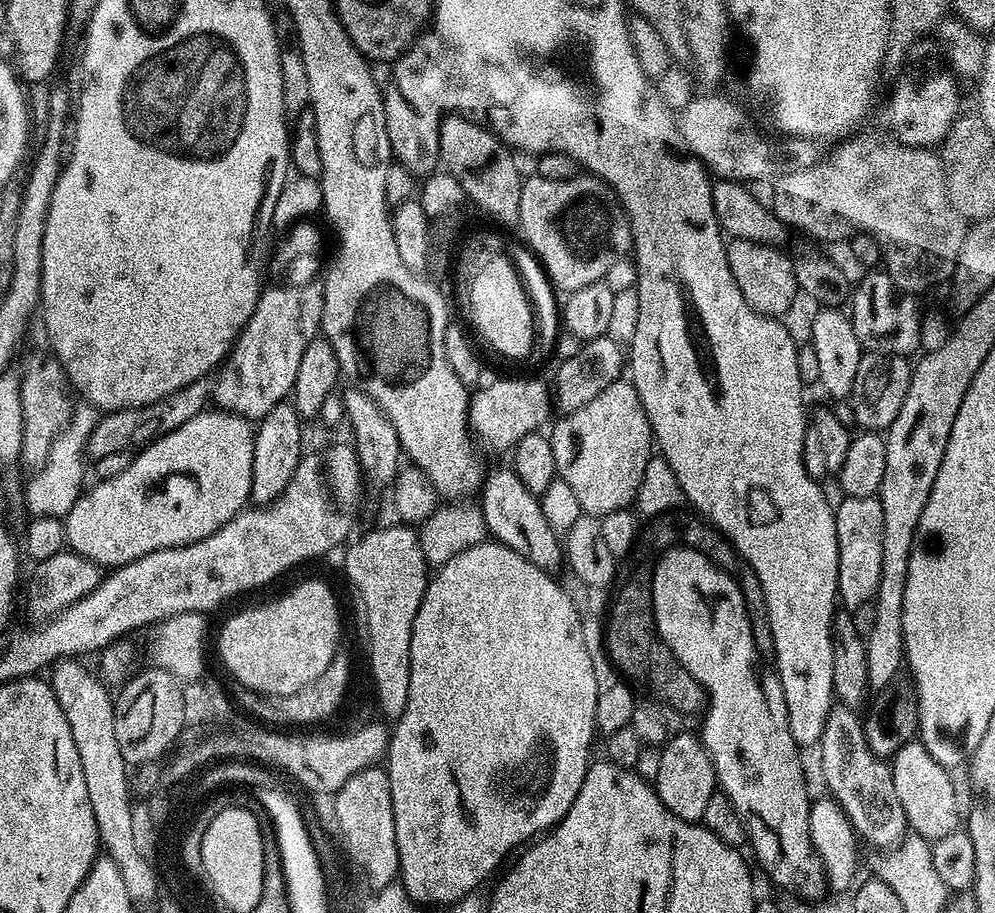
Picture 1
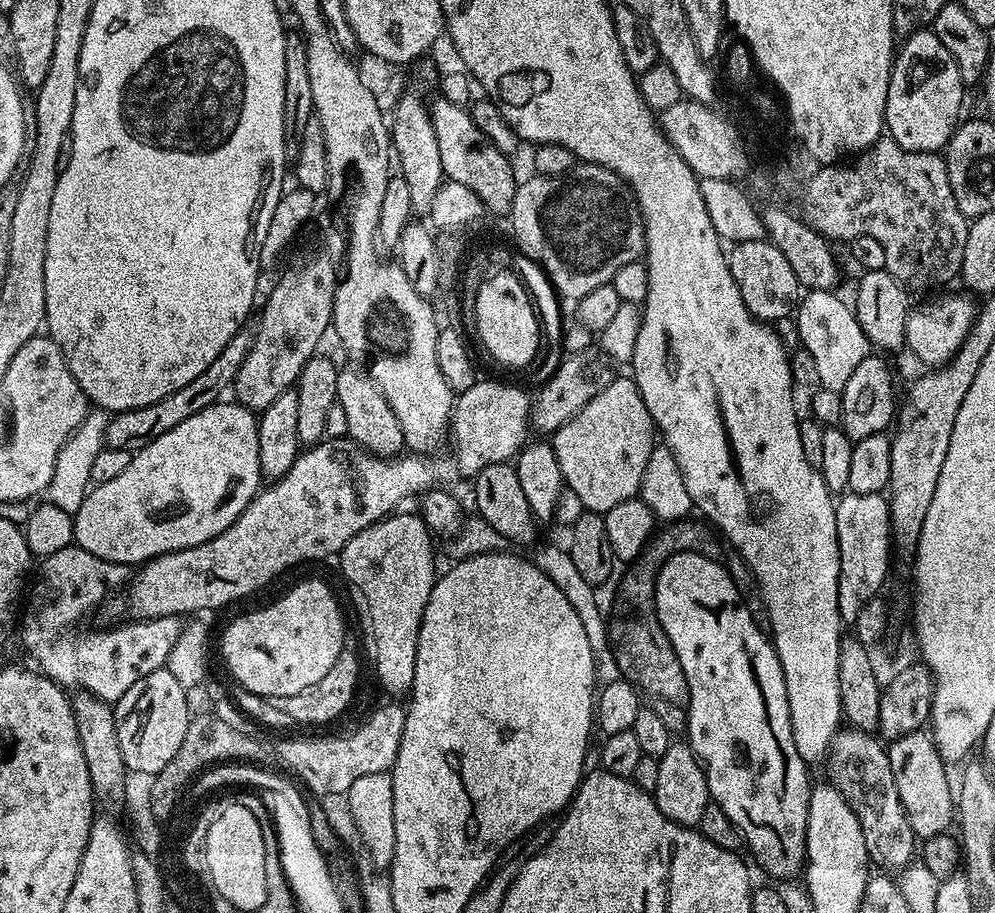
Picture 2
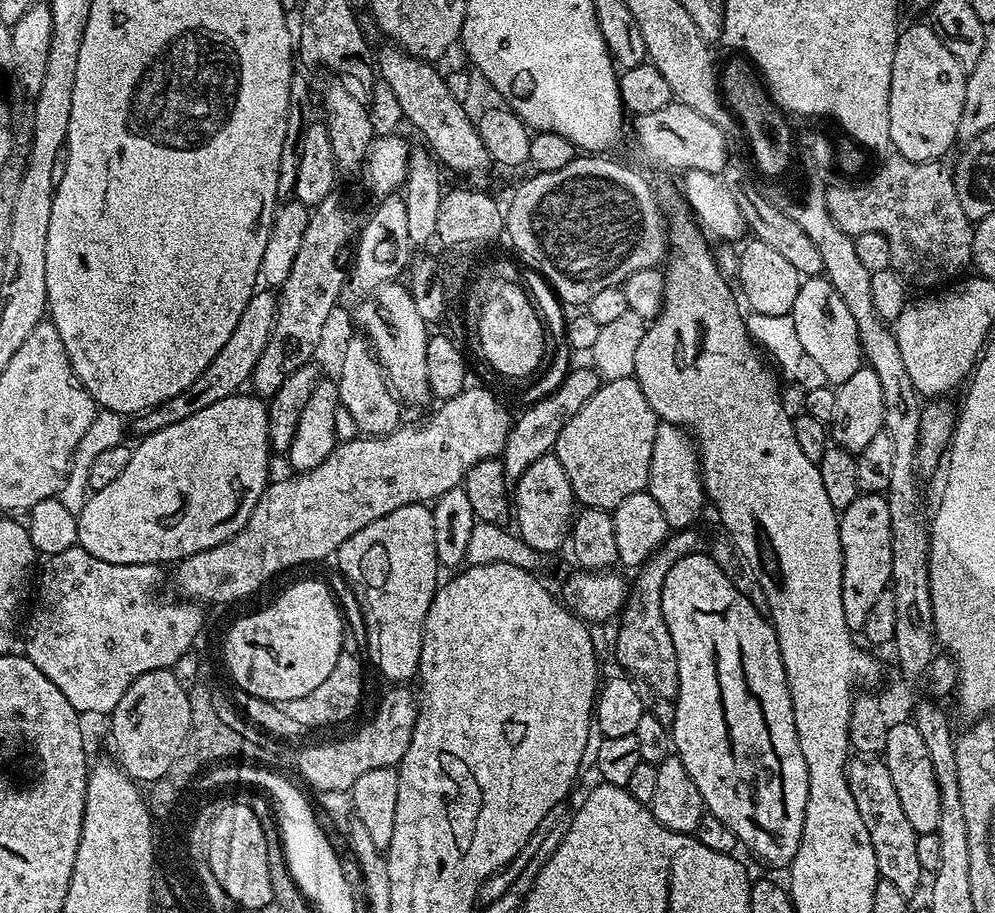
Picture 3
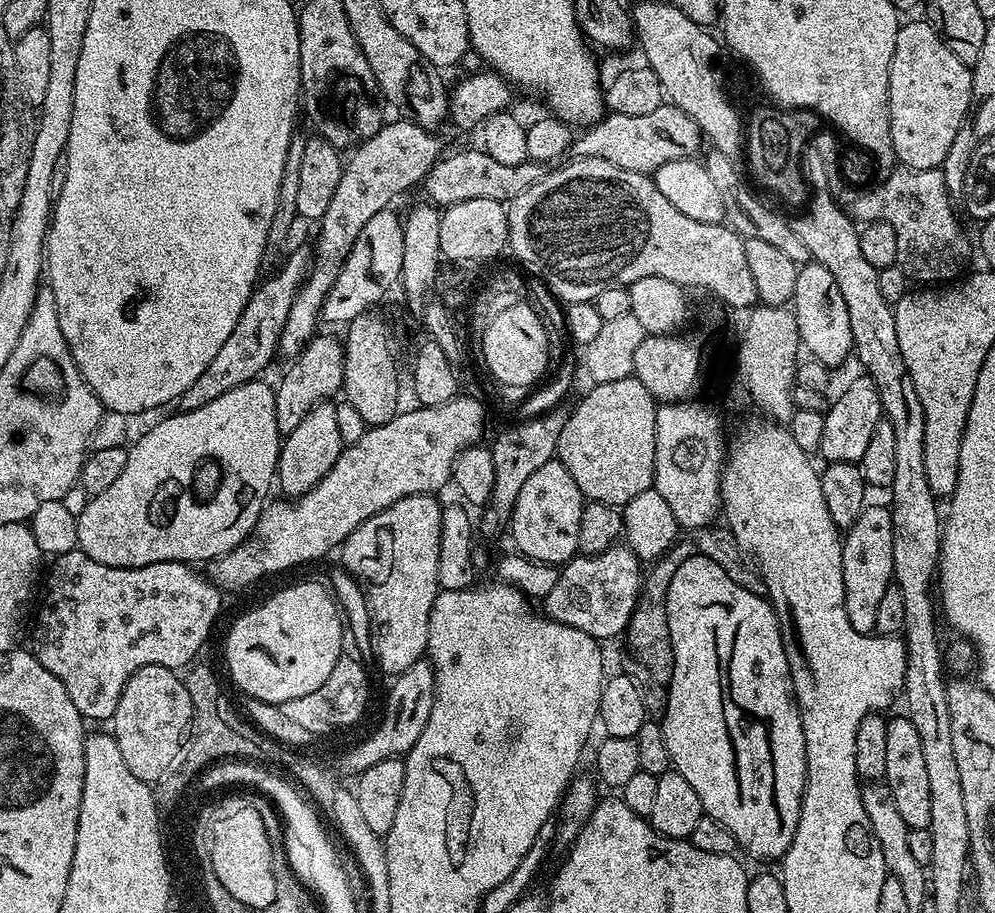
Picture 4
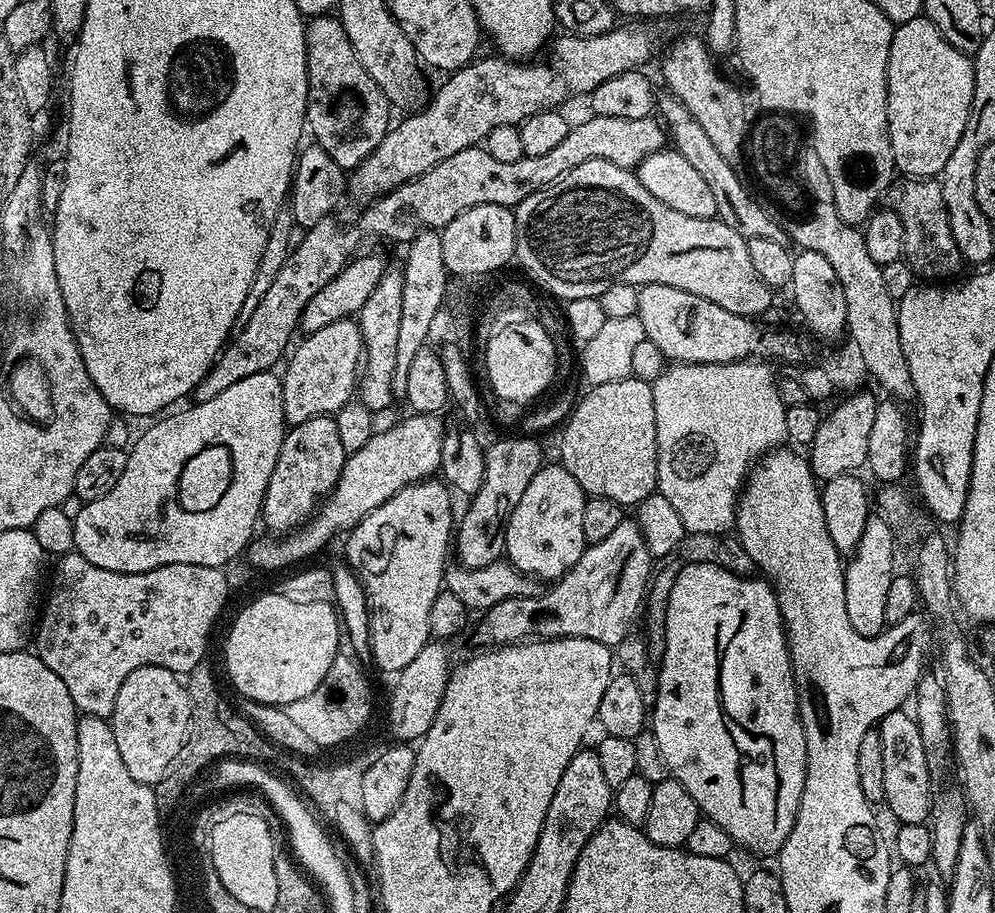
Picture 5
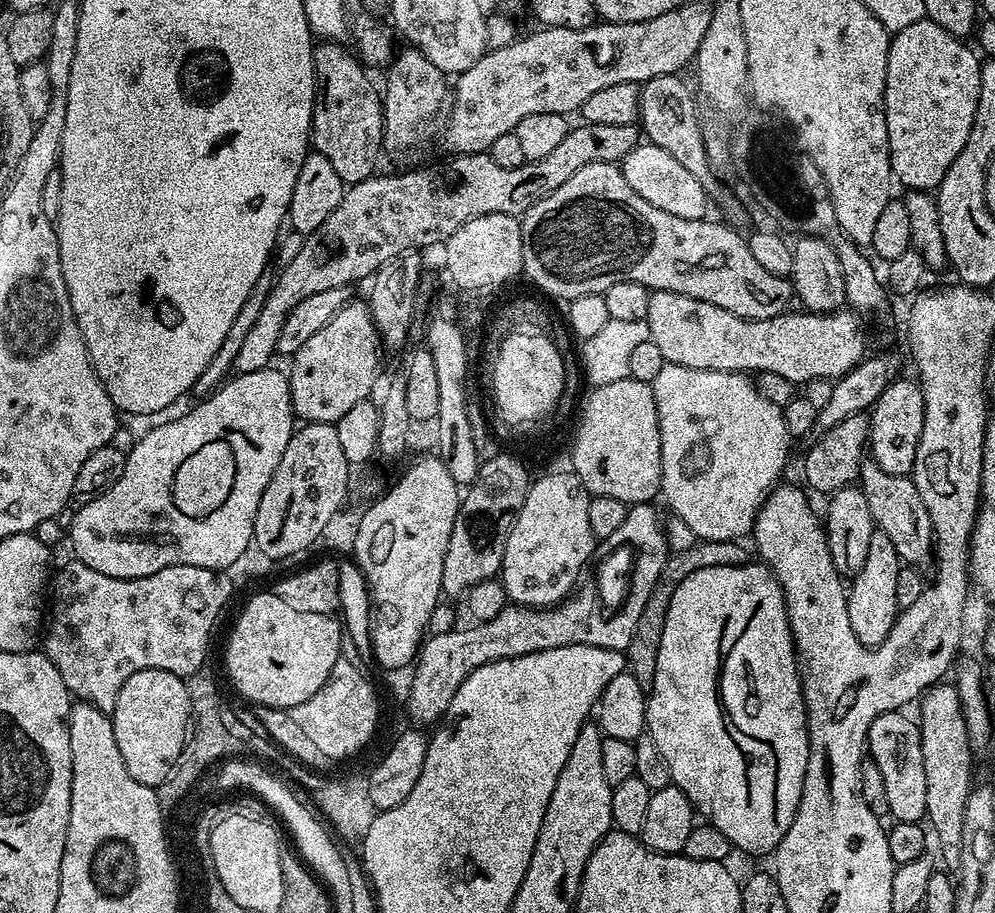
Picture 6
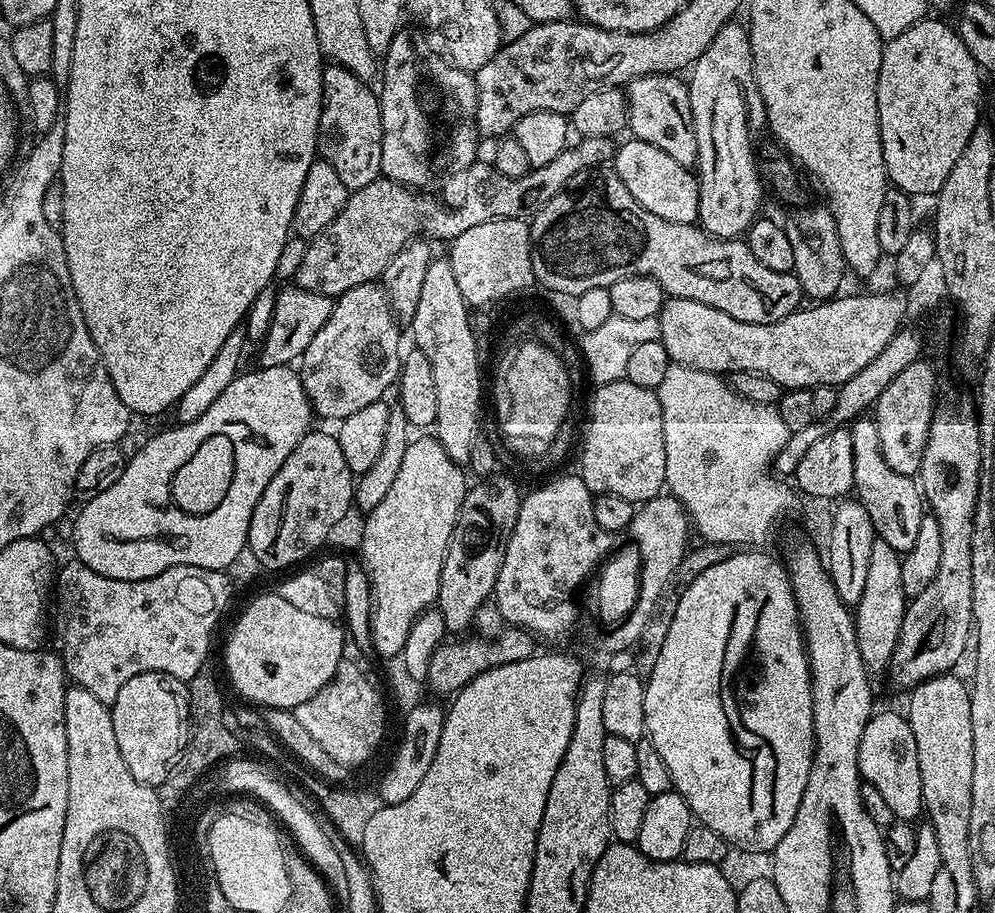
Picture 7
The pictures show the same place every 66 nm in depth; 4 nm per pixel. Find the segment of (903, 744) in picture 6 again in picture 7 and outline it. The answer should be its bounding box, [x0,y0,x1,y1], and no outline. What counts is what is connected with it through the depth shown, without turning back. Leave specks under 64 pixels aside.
[858,711,924,821]

